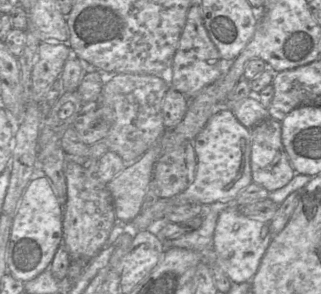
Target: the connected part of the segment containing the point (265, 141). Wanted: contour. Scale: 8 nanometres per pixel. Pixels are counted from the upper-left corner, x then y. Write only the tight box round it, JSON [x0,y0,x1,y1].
[250,117,296,192]

